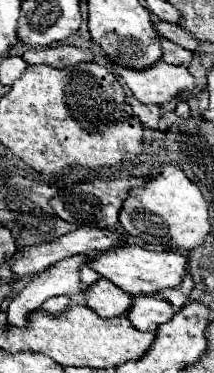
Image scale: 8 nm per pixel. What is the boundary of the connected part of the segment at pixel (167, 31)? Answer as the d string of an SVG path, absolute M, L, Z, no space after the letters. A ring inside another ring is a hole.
M156 22L156 30L158 30L158 34L162 36L162 38L166 38L166 40L172 40L174 44L178 44L178 46L182 46L182 48L186 48L186 50L196 50L198 48L198 40L188 32L188 30L184 30L182 26L178 26L178 24L170 24L170 22Z

